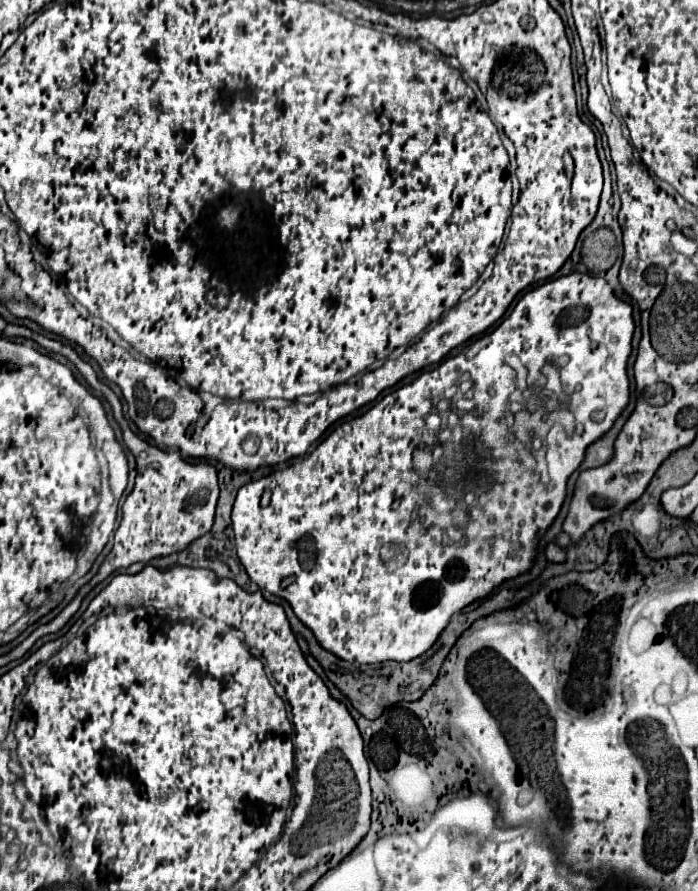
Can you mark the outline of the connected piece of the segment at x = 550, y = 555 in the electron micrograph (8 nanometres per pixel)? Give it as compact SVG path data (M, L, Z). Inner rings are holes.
M549 543L545 549L545 556L549 562L561 563L566 560L565 551L556 543Z

